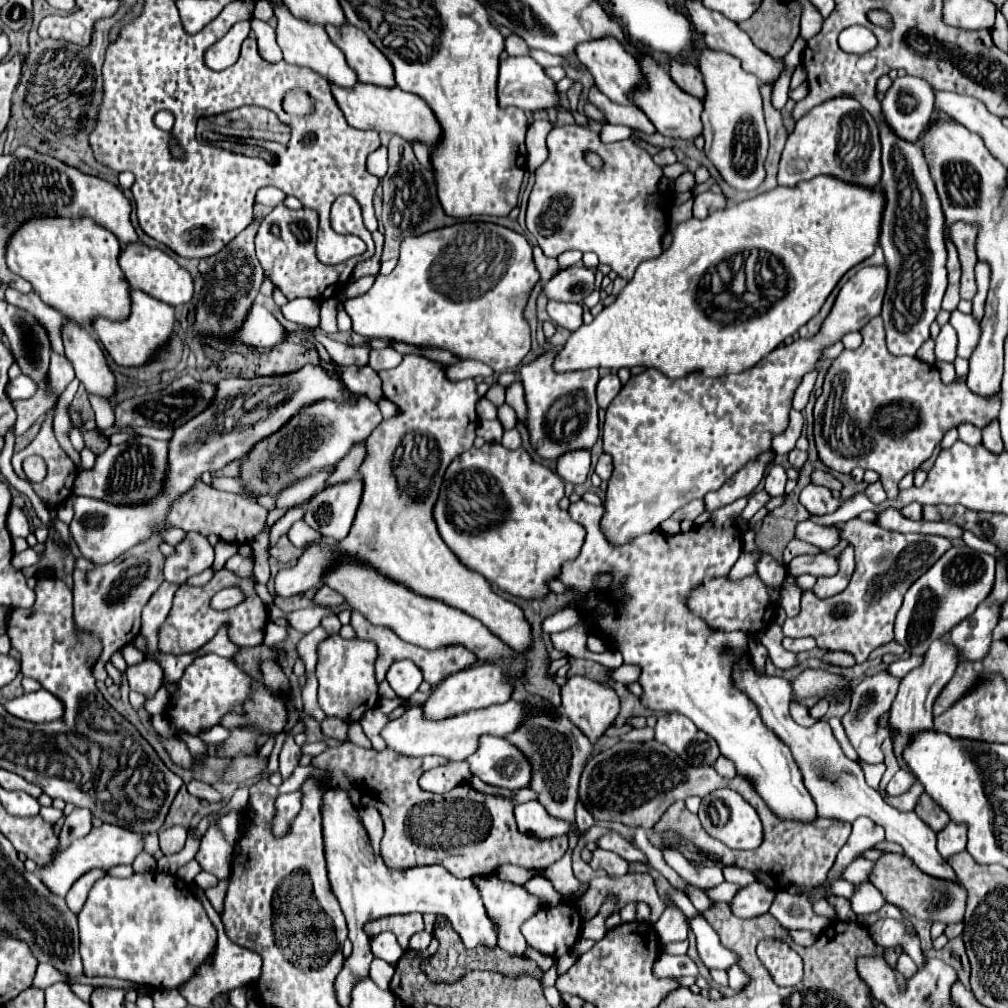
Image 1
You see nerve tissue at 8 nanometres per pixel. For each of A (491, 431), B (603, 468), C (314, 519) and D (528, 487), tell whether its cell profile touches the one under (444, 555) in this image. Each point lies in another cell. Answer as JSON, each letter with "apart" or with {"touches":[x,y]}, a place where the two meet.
{"A":{"touches":[476,428]},"B":"apart","C":{"touches":[357,508]},"D":{"touches":[439,532]}}

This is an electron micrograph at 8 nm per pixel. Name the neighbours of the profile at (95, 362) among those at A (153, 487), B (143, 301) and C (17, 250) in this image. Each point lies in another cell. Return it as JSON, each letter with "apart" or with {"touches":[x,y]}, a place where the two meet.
{"A":"apart","B":{"touches":[94,335]},"C":{"touches":[77,323]}}

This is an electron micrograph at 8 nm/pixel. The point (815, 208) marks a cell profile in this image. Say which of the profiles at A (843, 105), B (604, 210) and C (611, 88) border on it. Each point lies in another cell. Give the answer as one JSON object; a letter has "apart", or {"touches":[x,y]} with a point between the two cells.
{"A":{"touches":[831,176]},"B":{"touches":[642,262]},"C":"apart"}

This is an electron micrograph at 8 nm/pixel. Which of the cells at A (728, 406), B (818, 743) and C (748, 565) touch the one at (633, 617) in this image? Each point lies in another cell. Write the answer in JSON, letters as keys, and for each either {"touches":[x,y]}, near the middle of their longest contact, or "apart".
{"A":{"touches":[622,544]},"B":{"touches":[773,732]},"C":{"touches":[735,563]}}

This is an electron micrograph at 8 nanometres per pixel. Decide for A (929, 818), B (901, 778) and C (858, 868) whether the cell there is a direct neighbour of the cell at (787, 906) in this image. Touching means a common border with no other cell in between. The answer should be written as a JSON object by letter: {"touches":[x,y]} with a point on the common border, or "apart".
{"A":"apart","B":"apart","C":"apart"}

